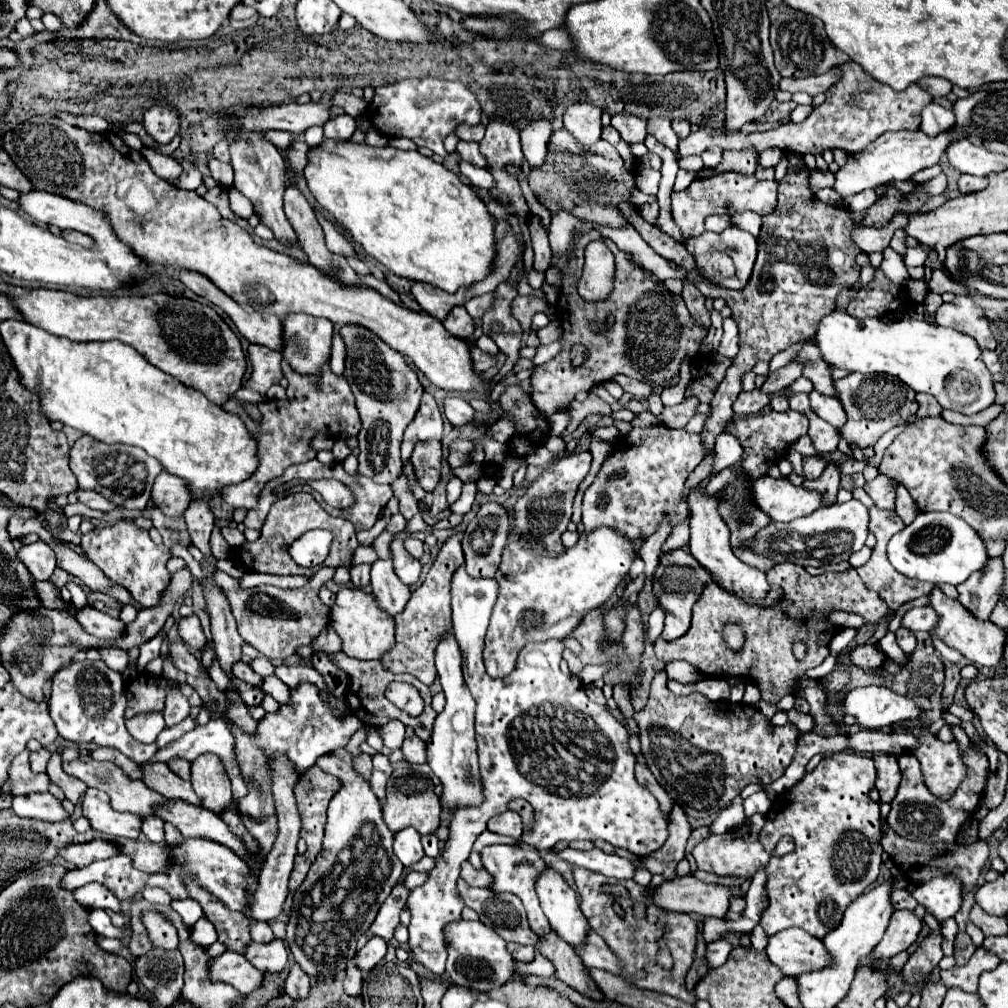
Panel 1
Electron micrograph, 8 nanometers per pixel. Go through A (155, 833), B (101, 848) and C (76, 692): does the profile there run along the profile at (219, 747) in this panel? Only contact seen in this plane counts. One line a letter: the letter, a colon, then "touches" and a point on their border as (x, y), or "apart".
A: apart
B: apart
C: touches (153, 755)

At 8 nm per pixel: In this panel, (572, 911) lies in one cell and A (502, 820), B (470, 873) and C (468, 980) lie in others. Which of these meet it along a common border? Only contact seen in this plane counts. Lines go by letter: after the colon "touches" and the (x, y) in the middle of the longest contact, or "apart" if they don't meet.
A: apart
B: apart
C: apart

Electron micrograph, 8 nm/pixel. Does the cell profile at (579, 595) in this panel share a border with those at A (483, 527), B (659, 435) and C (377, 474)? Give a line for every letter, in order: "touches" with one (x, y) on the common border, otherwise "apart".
A: touches (500, 559)
B: touches (614, 531)
C: apart

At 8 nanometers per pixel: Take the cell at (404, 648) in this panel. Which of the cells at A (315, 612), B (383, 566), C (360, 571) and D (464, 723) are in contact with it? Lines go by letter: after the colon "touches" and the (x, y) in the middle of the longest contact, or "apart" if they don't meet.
A: apart
B: touches (405, 605)
C: apart
D: touches (435, 649)

